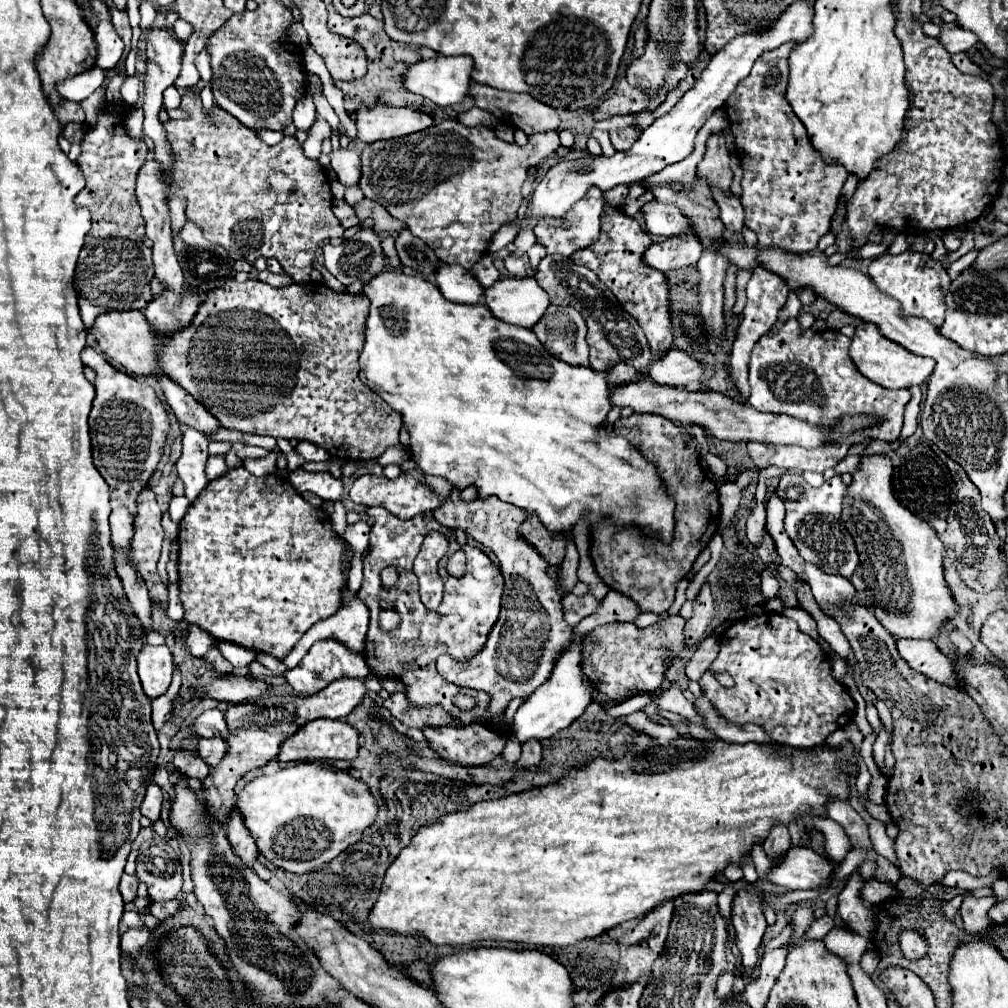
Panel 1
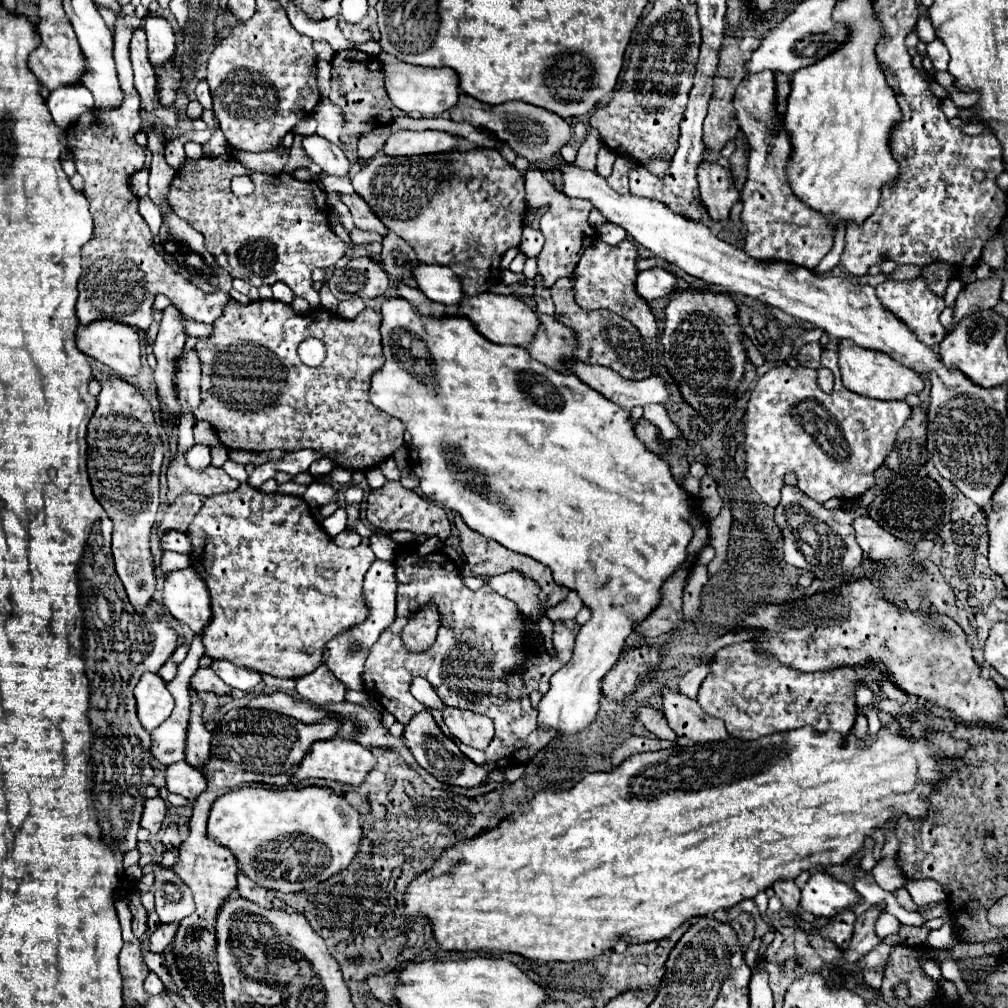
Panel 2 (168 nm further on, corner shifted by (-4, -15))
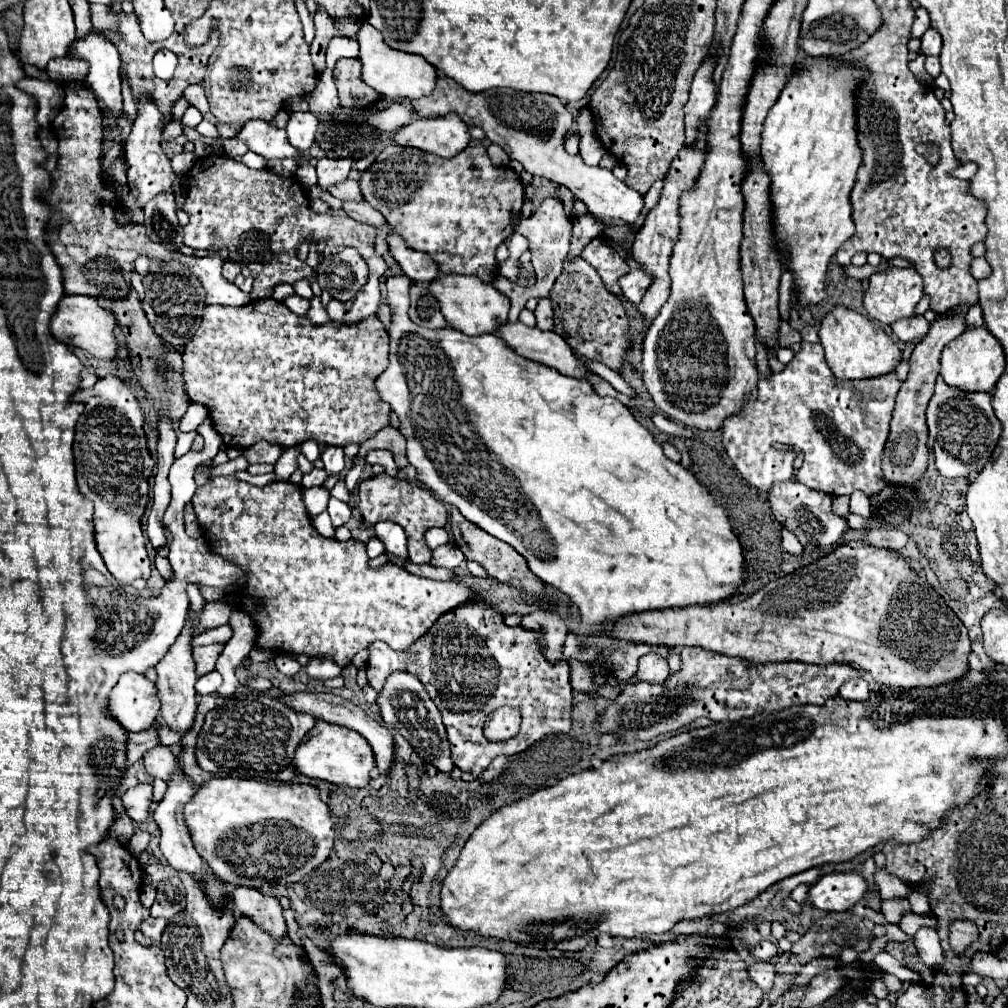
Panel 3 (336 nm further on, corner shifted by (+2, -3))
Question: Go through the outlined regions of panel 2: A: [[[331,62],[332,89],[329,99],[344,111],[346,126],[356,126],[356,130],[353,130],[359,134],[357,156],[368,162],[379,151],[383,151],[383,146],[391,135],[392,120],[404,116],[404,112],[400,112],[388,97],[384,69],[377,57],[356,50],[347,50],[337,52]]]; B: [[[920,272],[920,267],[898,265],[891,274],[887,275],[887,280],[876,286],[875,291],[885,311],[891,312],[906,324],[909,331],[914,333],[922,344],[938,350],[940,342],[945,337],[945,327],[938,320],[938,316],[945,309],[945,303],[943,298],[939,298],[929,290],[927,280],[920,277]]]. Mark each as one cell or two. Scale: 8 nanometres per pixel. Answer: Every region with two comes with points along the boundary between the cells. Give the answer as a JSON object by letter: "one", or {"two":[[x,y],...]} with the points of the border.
{"A":{"two":[[390,124],[380,125],[359,134]]},"B":{"two":[[919,277],[905,280],[887,280]]}}

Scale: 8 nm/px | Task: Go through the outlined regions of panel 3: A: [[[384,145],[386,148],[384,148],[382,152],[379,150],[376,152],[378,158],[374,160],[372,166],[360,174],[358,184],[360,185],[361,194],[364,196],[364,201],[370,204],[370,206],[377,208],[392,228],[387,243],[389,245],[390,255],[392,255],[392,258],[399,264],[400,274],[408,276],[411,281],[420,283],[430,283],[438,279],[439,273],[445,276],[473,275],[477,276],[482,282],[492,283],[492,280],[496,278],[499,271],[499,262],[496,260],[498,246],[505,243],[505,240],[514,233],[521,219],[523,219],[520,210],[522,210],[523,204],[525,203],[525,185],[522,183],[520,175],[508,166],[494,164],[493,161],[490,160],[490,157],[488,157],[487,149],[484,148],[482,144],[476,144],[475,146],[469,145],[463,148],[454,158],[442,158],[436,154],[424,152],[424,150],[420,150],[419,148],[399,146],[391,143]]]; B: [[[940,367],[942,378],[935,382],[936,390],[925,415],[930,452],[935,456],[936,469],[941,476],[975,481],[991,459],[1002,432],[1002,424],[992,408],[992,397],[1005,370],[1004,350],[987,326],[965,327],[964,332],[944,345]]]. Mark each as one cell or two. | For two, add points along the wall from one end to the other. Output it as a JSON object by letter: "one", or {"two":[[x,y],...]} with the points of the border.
{"A":{"two":[[392,231],[397,233],[412,248],[424,251],[437,265],[439,272]]},"B":{"two":[[942,377],[947,383],[955,387],[969,391],[980,390],[992,393]]}}

